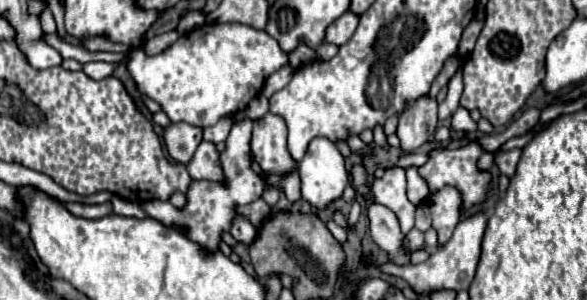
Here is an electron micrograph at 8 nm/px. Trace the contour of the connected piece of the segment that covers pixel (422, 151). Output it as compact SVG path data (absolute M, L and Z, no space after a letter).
M434 141L431 143L427 142L423 146L419 148L418 151L412 152L404 157L402 157L399 161L397 161L393 166L398 166L401 168L406 168L409 166L420 167L426 163L429 158L429 152L436 147Z

